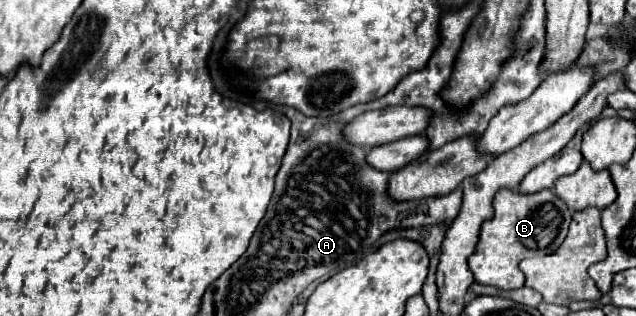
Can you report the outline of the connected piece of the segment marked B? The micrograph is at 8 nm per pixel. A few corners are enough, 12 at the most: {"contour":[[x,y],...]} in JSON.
{"contour":[[499,190],[469,256],[475,282],[521,288],[555,252],[569,208],[553,190]]}

